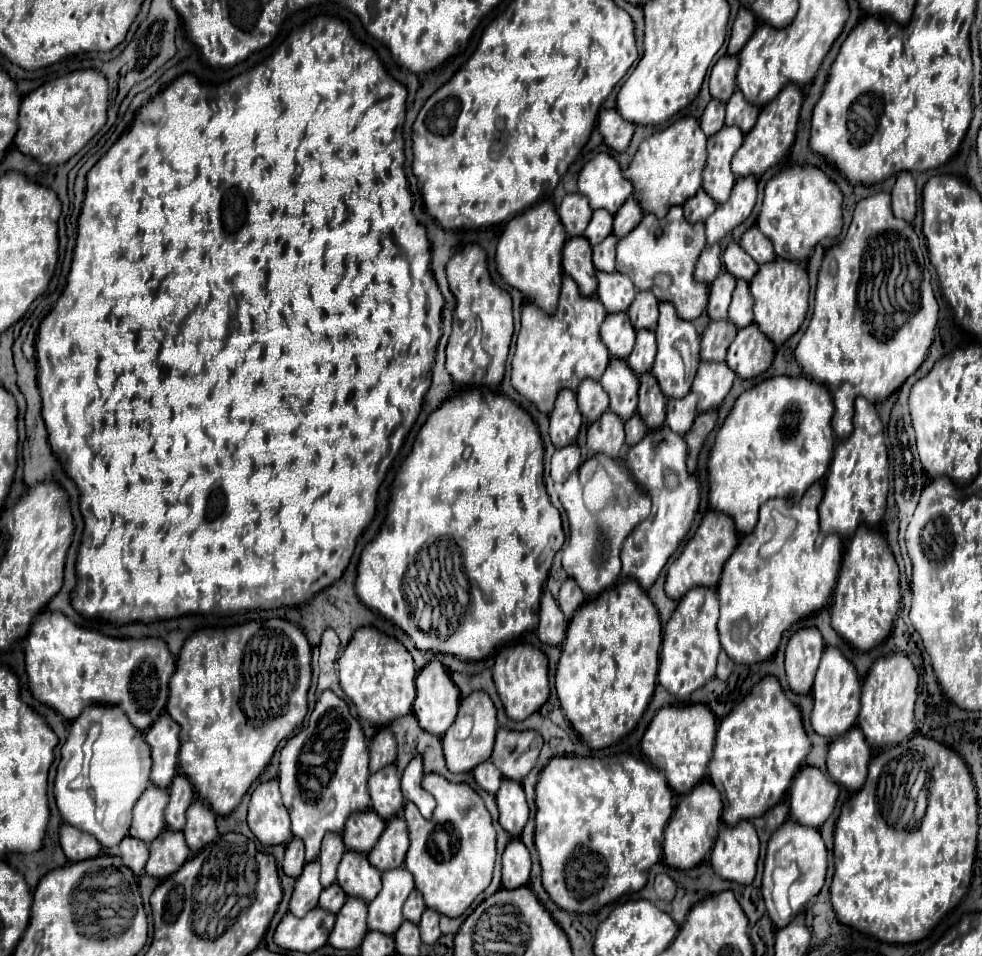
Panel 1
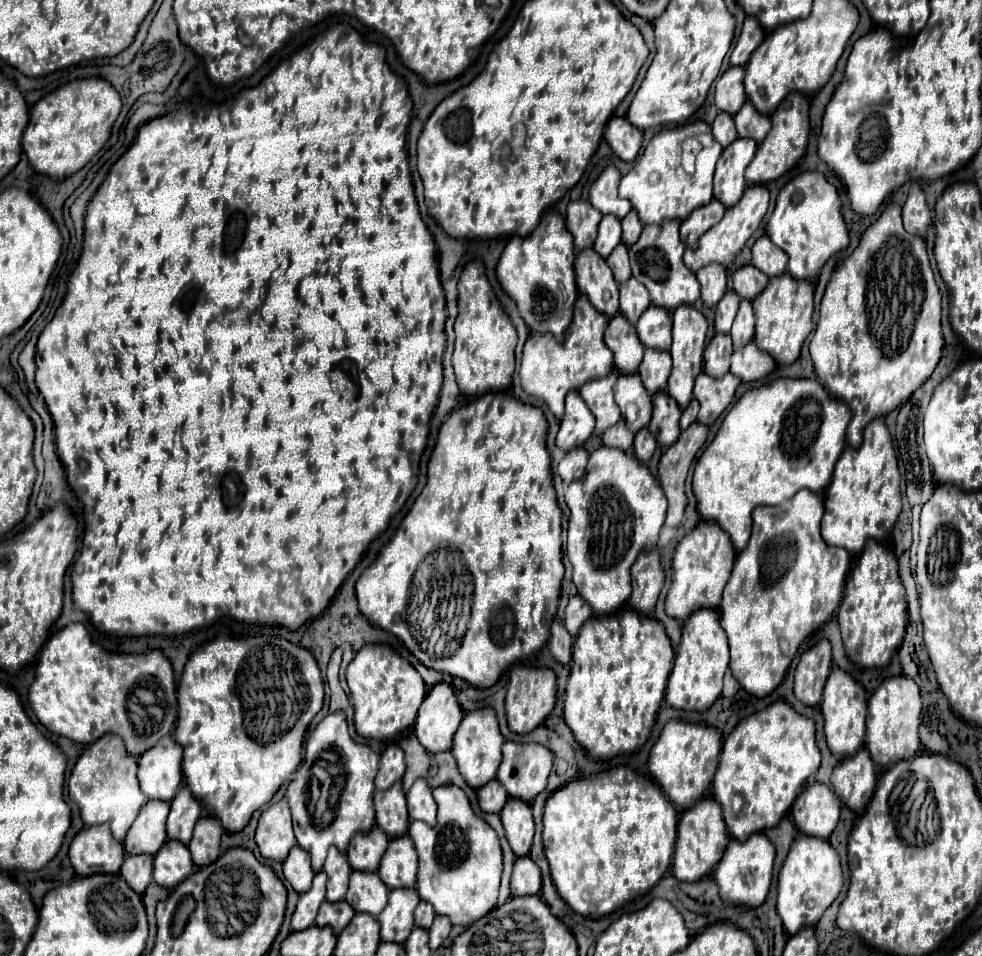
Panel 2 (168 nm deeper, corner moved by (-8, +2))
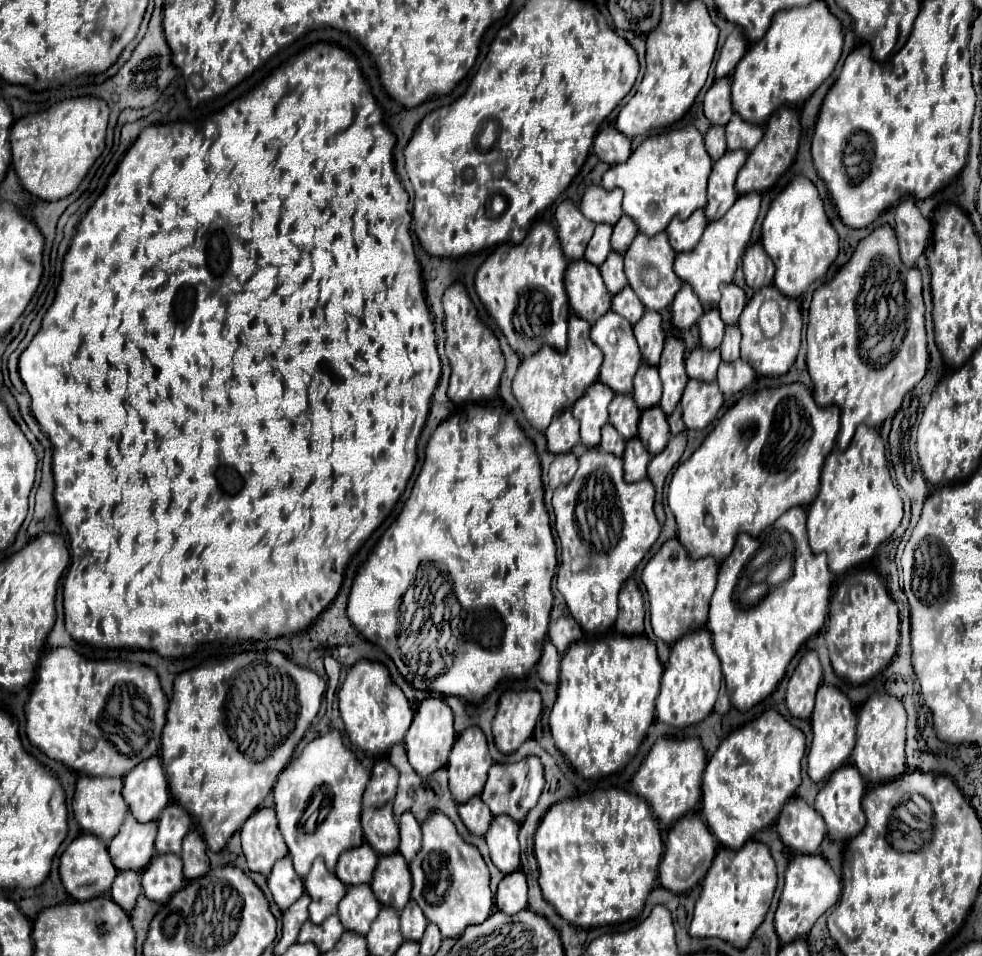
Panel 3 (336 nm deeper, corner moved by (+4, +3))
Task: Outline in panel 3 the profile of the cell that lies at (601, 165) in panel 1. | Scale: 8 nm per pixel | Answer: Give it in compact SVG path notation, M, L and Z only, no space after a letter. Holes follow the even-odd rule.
M592 183L582 195L580 211L594 223L616 225L622 217L622 191L606 191L602 185Z

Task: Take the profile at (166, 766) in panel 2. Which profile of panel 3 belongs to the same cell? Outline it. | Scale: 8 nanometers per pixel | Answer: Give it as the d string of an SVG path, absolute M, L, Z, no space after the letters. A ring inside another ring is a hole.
M152 755L144 763L138 763L124 775L122 795L136 819L156 821L160 817L160 811L170 801L170 793L168 779L158 755Z

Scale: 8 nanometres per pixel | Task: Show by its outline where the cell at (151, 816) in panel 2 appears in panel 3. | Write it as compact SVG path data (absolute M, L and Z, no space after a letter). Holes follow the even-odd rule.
M132 813L126 815L118 835L108 843L110 859L116 869L134 869L144 871L148 859L156 855L154 849L156 821L138 821Z

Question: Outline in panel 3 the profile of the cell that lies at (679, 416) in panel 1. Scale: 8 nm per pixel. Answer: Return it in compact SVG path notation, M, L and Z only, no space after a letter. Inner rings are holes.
M676 407L676 411L672 415L668 415L668 425L670 425L670 433L676 435L680 431L684 431L684 421L682 421L682 409Z

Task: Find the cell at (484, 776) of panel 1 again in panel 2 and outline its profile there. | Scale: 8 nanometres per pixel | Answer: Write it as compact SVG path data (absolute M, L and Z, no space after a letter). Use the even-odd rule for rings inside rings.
M490 780L490 784L478 788L478 804L482 812L494 812L498 814L508 800L508 794L498 784L498 780Z

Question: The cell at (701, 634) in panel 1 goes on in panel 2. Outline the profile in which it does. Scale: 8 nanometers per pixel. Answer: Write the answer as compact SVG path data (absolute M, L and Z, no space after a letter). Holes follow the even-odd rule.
M708 608L694 612L682 628L682 642L676 650L674 668L668 678L666 688L668 706L676 710L696 710L696 712L708 710L722 694L722 680L728 670L728 662L730 662L728 638L720 626L718 612Z

